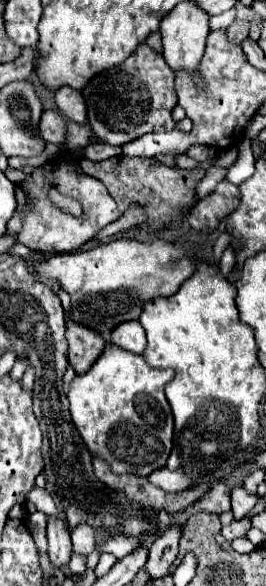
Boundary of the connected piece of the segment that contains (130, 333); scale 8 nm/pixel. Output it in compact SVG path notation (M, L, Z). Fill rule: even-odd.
M131 320L127 324L119 324L119 328L115 328L113 334L111 334L111 342L119 348L133 352L133 354L143 354L145 346L147 346L145 330L135 320Z

